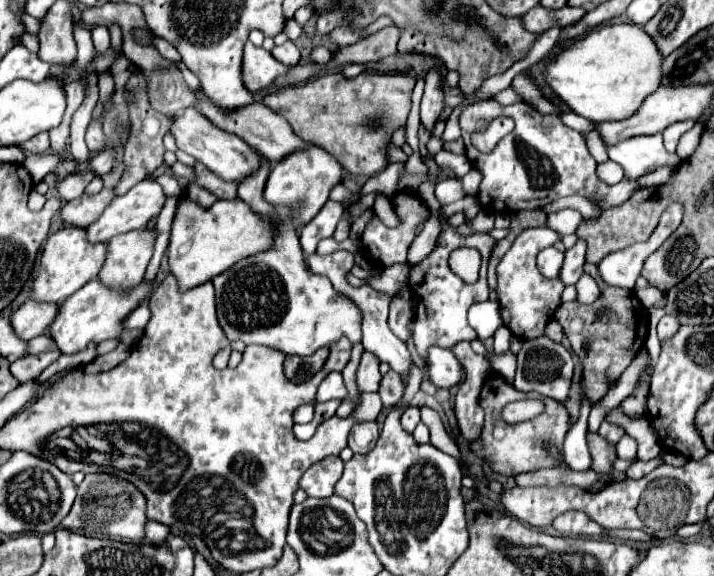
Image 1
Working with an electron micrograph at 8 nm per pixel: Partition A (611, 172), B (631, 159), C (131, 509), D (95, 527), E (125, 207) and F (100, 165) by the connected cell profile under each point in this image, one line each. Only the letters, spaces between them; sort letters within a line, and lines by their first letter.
A
B
C D
E
F

